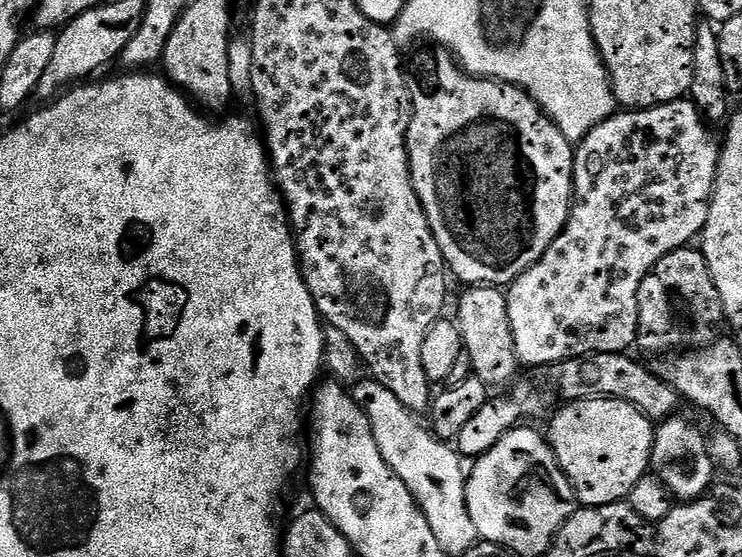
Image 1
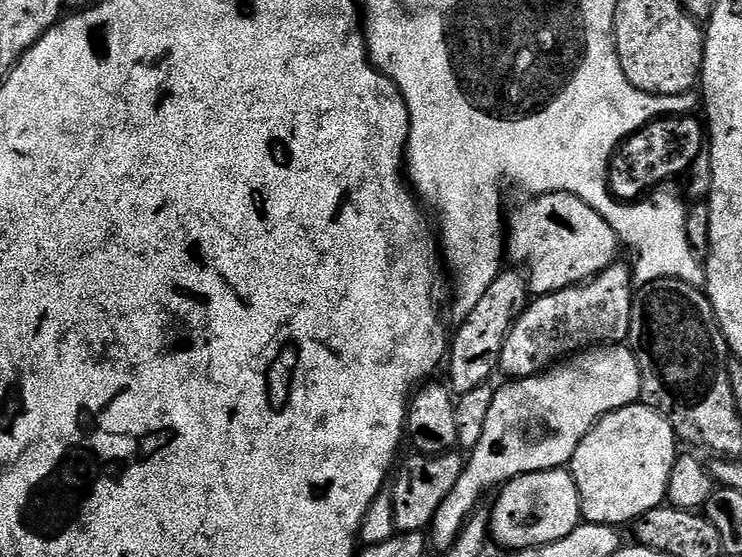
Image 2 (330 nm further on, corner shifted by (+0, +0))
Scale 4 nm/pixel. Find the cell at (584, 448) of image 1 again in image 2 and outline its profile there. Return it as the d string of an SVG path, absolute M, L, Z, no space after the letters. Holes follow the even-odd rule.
M637 402L600 417L574 450L570 471L580 495L580 515L590 524L631 525L650 510L661 507L668 495L668 483L676 466L678 437L672 421L650 405Z

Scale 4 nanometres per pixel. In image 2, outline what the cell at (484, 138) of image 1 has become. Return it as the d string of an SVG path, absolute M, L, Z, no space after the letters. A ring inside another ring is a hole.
M548 192L544 196L528 198L513 214L512 224L510 220L506 228L507 259L526 269L528 290L533 297L573 288L591 280L617 263L616 244L618 237L610 222L582 202L582 198L565 192Z

